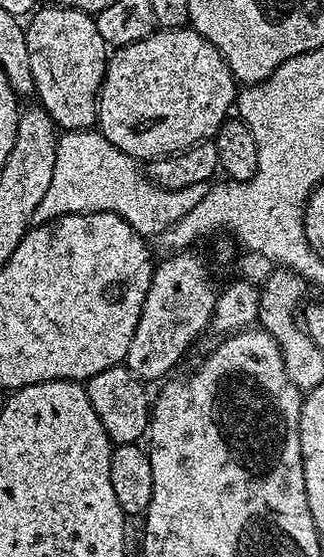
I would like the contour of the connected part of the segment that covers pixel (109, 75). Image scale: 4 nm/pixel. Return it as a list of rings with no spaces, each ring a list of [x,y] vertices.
[[[193,27],[180,29],[158,29],[148,39],[140,39],[131,45],[124,45],[113,50],[112,56],[106,63],[106,74],[102,80],[102,89],[98,92],[98,119],[97,128],[108,139],[108,143],[115,145],[120,151],[127,153],[129,157],[150,162],[155,157],[169,157],[171,153],[179,153],[190,149],[193,145],[199,145],[202,141],[208,141],[218,136],[218,128],[231,116],[232,106],[236,101],[236,82],[228,63],[215,45],[204,35],[200,35]]]

